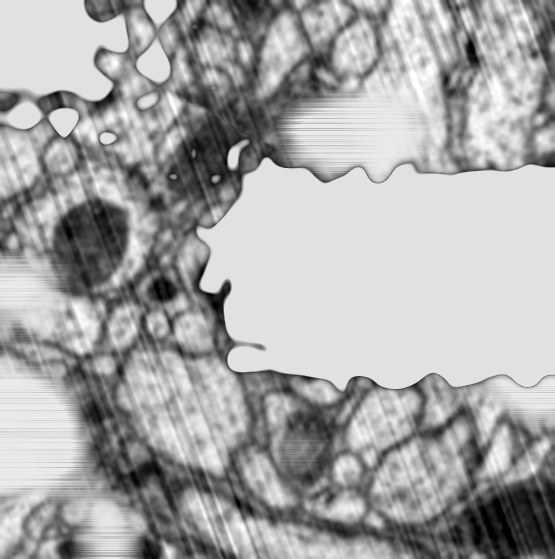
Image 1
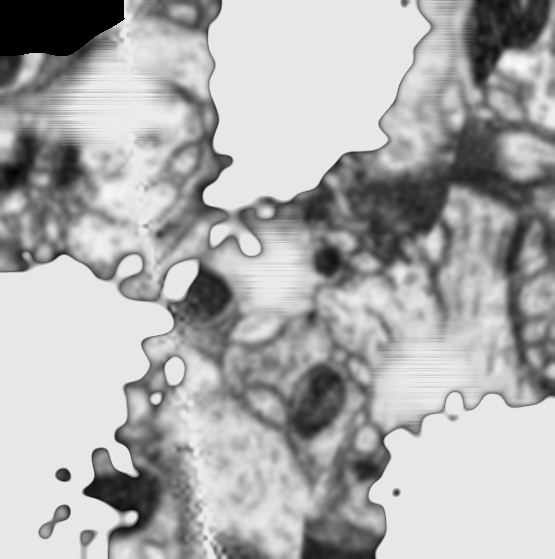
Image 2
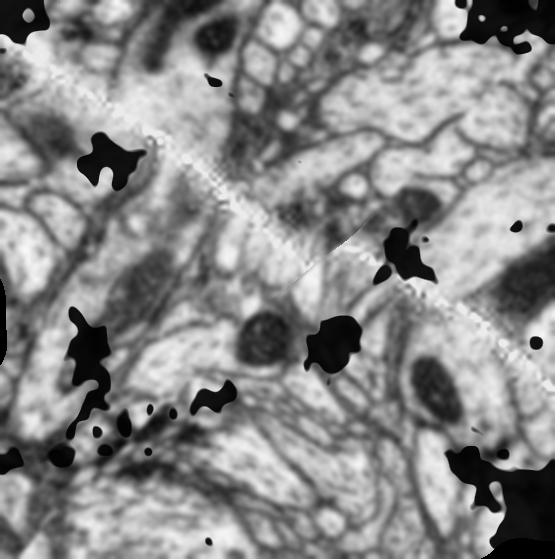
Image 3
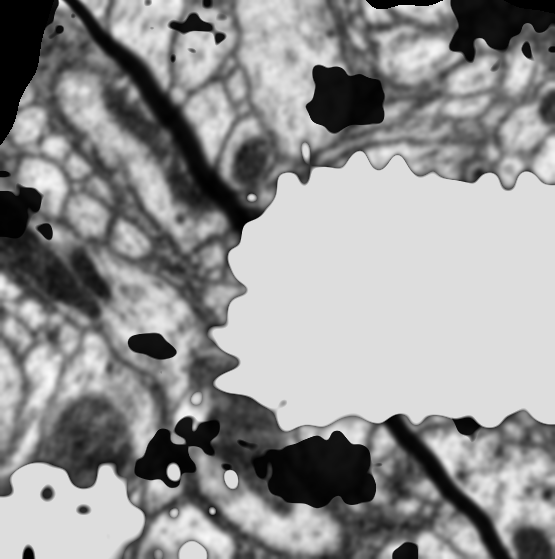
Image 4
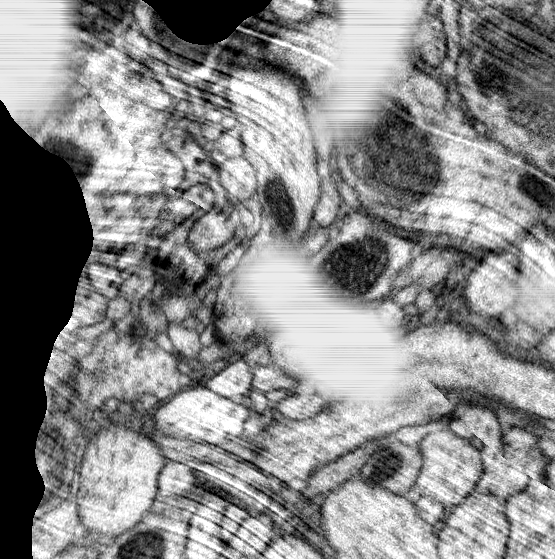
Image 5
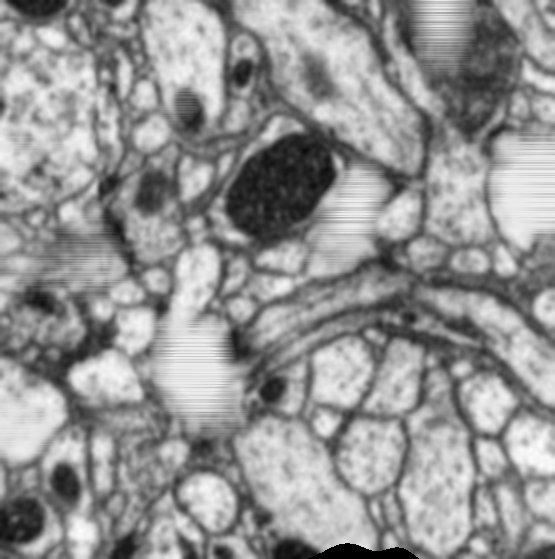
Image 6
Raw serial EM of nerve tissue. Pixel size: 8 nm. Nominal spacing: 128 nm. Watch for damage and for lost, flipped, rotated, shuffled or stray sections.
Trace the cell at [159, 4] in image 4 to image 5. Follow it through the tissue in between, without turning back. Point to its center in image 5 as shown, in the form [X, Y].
[548, 555]

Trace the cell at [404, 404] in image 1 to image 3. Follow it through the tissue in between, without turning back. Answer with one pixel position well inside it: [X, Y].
[402, 170]

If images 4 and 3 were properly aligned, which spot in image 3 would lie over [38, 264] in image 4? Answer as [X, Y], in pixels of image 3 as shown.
[181, 14]

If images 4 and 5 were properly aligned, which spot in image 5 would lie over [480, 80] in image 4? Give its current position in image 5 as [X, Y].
[225, 543]

